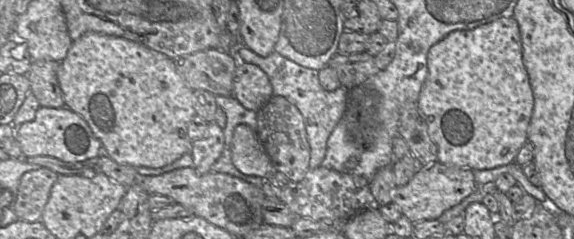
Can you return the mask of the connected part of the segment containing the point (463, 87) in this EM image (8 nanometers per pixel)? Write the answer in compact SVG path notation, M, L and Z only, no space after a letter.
M513 16L499 18L474 29L450 32L429 49L427 69L428 75L417 106L437 147L438 162L471 170L513 163L519 150L529 141L528 129L534 110L534 95L523 62L521 34L516 19Z

